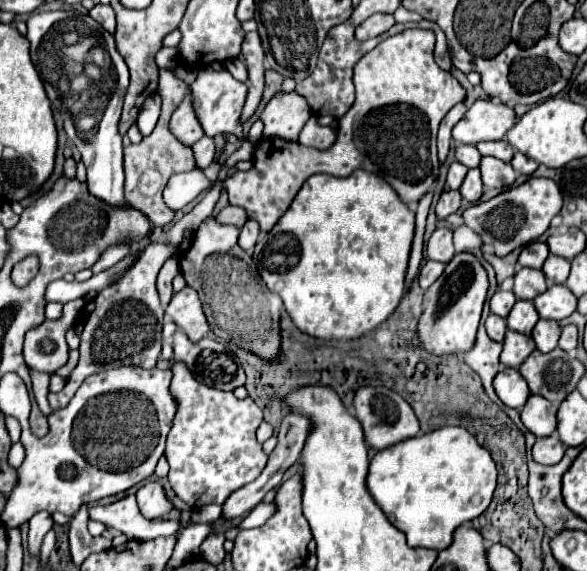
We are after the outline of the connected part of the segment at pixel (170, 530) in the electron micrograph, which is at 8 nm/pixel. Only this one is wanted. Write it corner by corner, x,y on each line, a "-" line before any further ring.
127,495
111,505
93,505
89,509
89,517
93,521
101,521
107,527
119,529
131,539
141,539
141,541
151,541
155,537
169,537
175,535
179,529
179,521
167,521
167,519
157,519
157,521
147,521
135,503
135,495

